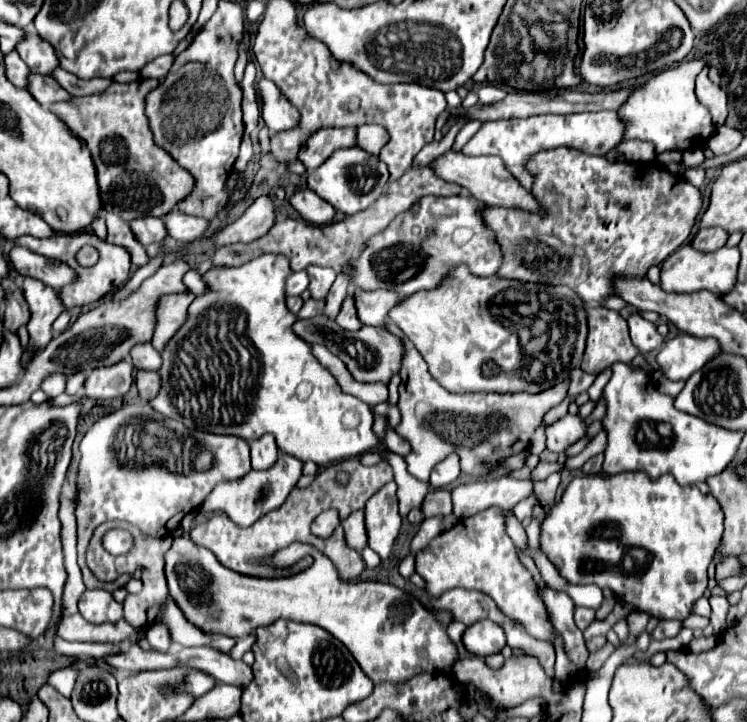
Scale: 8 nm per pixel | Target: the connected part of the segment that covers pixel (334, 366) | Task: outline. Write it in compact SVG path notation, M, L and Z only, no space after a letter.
M322 344L312 345L312 354L318 358L318 362L322 366L326 366L332 376L336 378L336 382L340 384L340 388L346 394L356 396L358 400L364 400L368 406L376 406L388 400L388 386L386 384L362 384L352 380L352 374L348 372L348 368L344 368L344 364L340 364L340 360L336 360L336 356L332 356L332 352L326 350L326 346Z

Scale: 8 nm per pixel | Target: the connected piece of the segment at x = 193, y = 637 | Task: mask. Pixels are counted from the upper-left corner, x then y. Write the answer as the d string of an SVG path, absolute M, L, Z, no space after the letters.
M168 598L166 610L162 616L162 622L168 624L172 642L178 642L182 646L200 646L200 644L212 644L212 636L196 628L192 622L188 622L182 614L182 610Z

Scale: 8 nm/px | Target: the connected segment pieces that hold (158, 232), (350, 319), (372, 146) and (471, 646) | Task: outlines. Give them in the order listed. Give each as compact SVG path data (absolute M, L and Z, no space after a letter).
M136 218L130 222L130 230L142 246L162 242L166 236L166 228L160 218Z
M348 296L342 304L342 310L340 314L336 316L336 324L340 324L340 328L344 330L356 330L356 328L362 328L360 320L356 318L356 308L354 308L354 302L352 302L352 296Z
M360 126L358 128L358 146L364 148L368 154L378 156L384 144L388 142L388 132L382 126Z
M482 620L468 626L462 640L466 650L474 656L490 656L506 646L504 630L492 620Z

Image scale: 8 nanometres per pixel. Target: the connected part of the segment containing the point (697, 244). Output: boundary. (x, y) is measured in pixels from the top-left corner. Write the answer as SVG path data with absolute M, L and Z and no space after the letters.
M700 228L692 240L692 248L702 252L714 252L726 244L726 238L728 232L724 232L722 228Z

